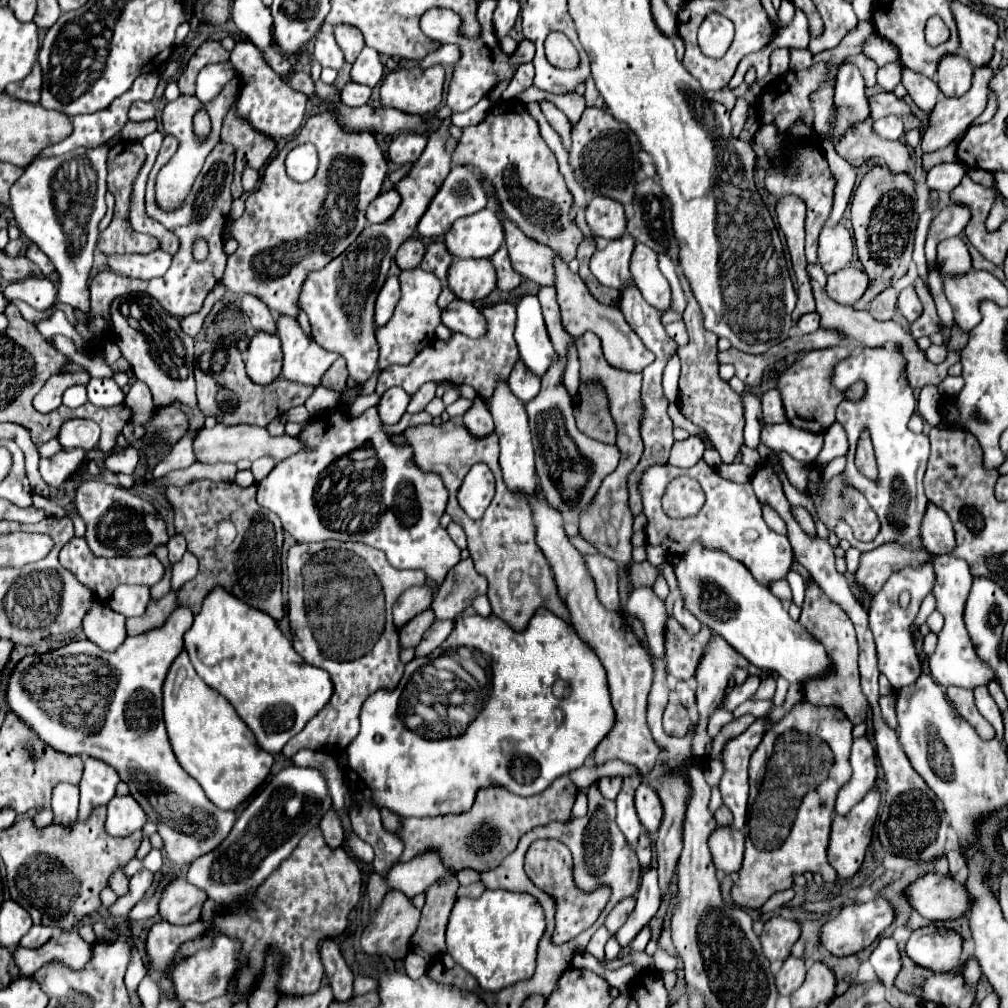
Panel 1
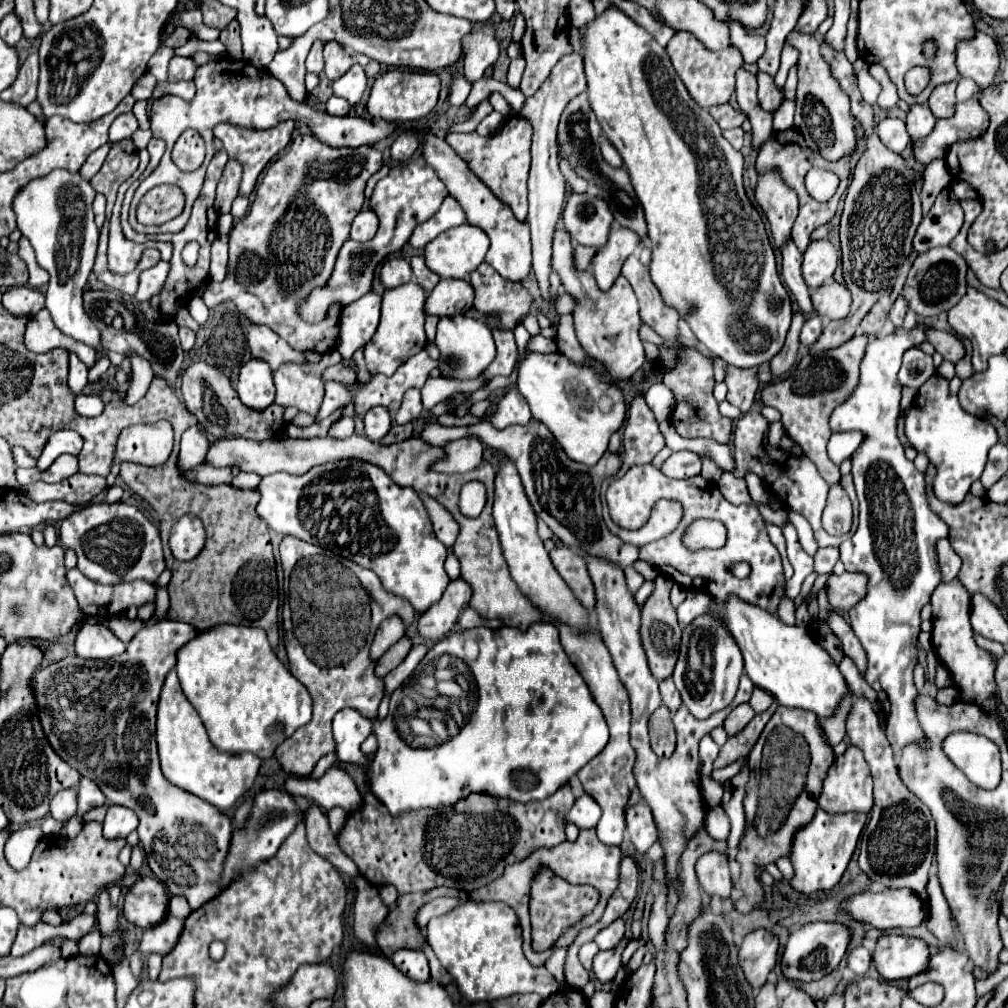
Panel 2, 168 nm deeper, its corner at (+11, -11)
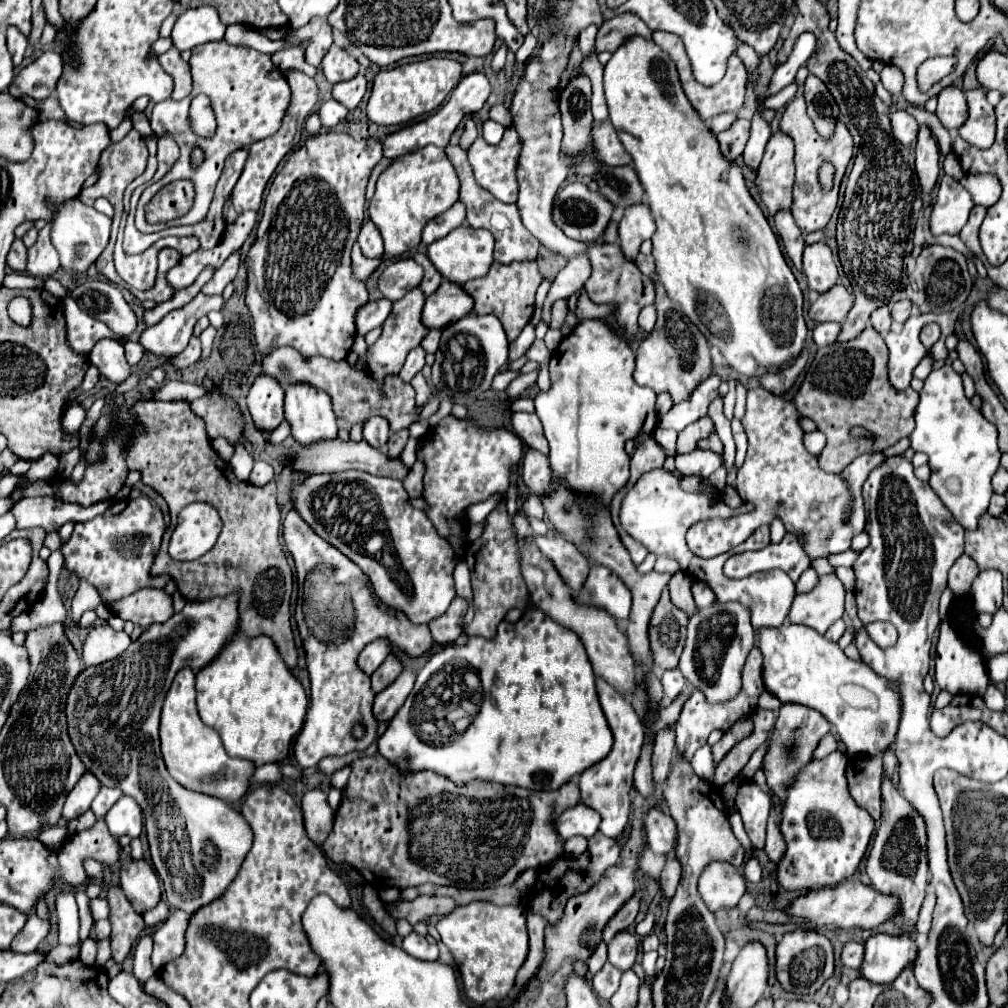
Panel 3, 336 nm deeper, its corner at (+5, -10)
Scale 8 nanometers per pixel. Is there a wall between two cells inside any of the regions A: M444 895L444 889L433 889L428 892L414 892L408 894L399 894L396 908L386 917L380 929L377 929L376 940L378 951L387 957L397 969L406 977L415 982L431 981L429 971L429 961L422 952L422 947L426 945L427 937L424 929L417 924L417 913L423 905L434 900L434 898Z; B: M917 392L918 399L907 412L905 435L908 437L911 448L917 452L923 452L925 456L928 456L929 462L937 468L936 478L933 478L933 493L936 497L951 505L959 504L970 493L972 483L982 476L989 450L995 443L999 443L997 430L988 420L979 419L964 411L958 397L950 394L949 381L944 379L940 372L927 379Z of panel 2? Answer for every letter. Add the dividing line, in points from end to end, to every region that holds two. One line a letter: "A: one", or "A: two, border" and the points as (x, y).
A: two, border (420, 950), (400, 948), (391, 959)
B: one

